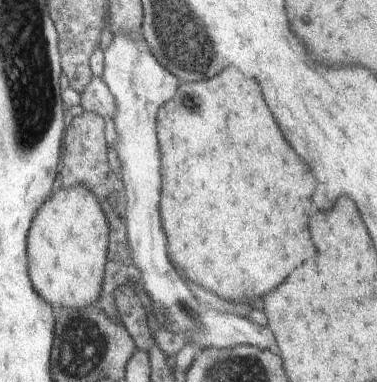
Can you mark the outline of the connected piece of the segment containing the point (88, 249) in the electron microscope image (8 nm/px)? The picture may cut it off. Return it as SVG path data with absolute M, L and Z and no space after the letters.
M74 185L68 189L60 189L38 209L38 217L34 217L34 225L30 225L28 233L28 269L32 277L34 289L52 305L54 309L66 307L78 313L90 307L100 308L102 297L102 281L106 273L106 256L108 255L109 225L102 211L98 198L88 191L84 185Z

